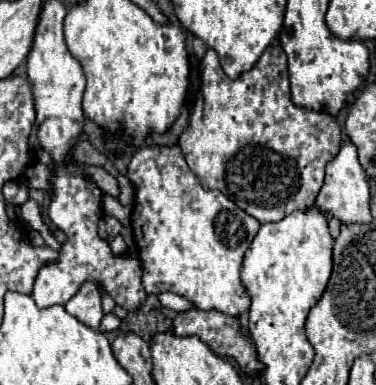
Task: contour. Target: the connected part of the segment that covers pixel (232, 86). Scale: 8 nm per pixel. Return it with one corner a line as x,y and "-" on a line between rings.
267,47
251,71
229,79
213,49
201,60
201,89
190,113
189,129
179,137
179,147
189,169
199,177
205,189
217,189
237,207
261,223
281,221
293,211
309,209
323,185
325,165
341,149
341,129
327,113
297,107
289,95
287,55
281,47

